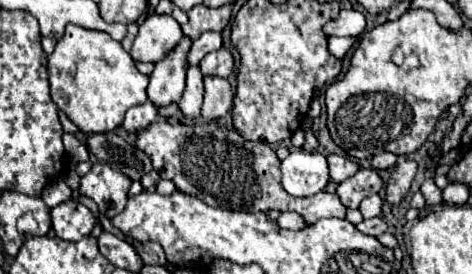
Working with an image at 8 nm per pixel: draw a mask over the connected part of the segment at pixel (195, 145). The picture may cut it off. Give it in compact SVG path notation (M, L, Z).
M156 121L150 123L146 129L136 133L136 145L140 151L150 155L154 171L160 173L162 179L170 179L182 193L194 195L206 201L210 207L230 209L230 211L296 211L302 215L306 225L314 225L322 217L346 217L346 207L342 205L338 193L316 193L314 197L290 197L280 185L280 159L264 141L248 141L236 129L224 129L220 125L202 123L202 125L184 125L184 123L170 123L170 121Z

